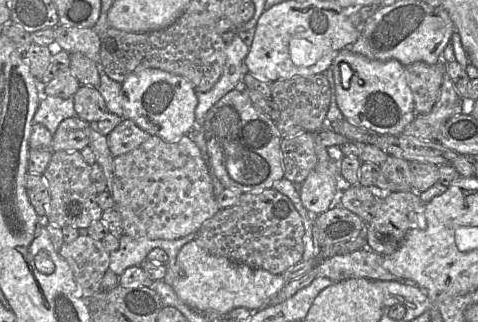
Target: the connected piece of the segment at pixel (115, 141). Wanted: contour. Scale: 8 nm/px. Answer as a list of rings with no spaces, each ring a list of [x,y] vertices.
[[[123,119],[107,136],[108,147],[114,157],[138,148],[150,138],[150,134],[138,127],[132,120]]]

